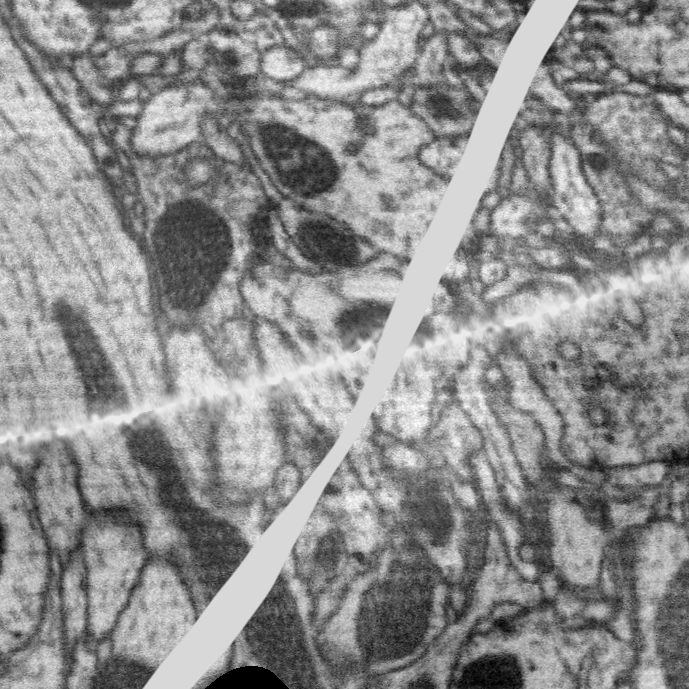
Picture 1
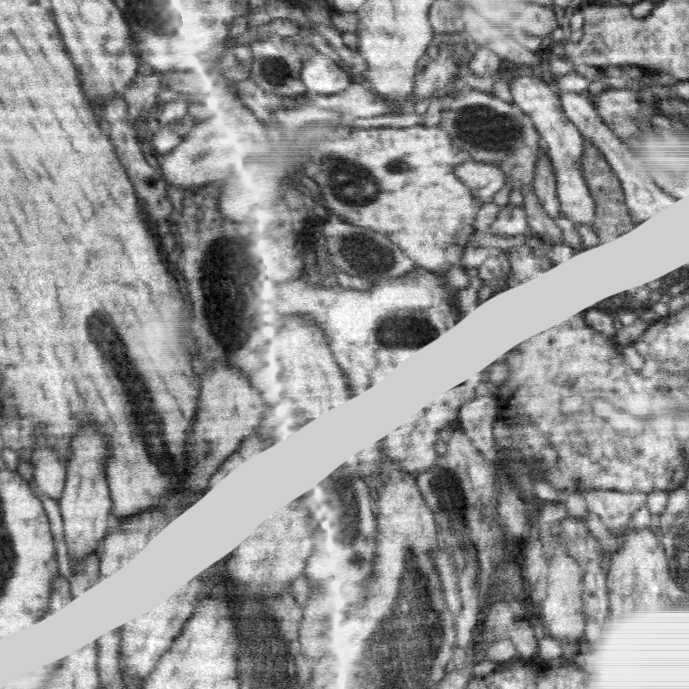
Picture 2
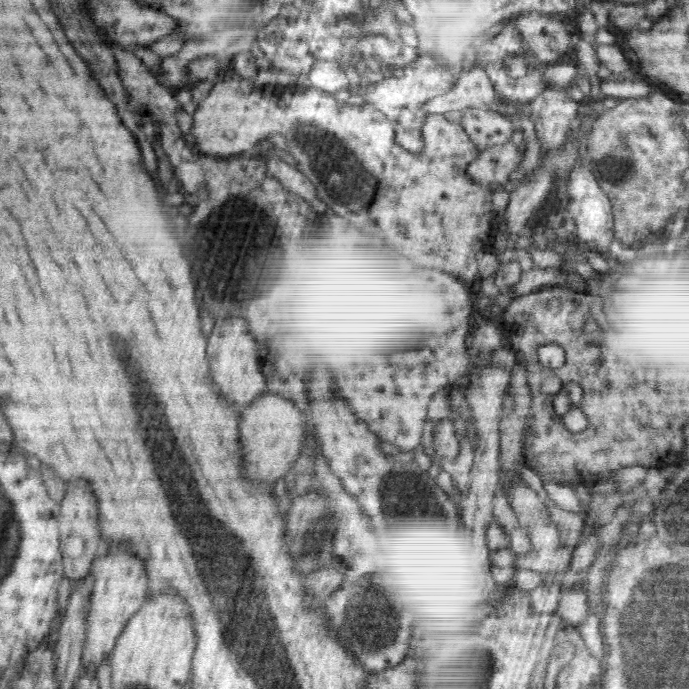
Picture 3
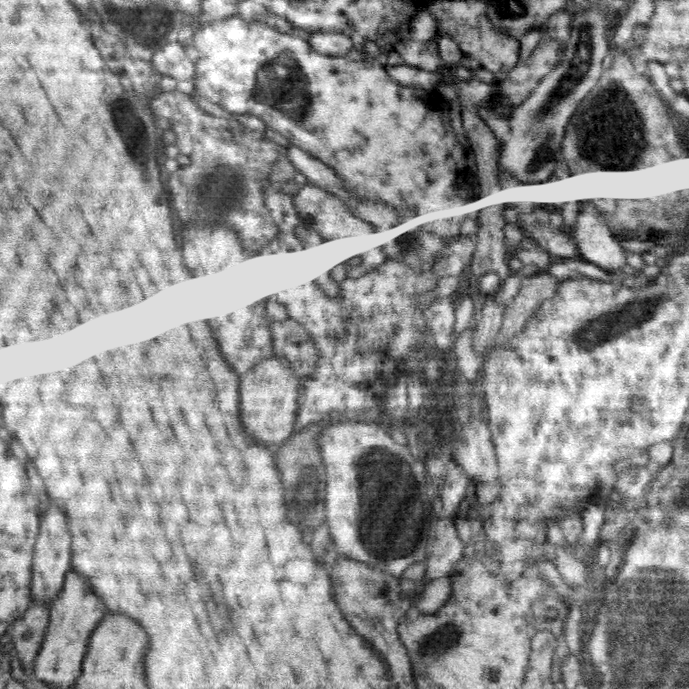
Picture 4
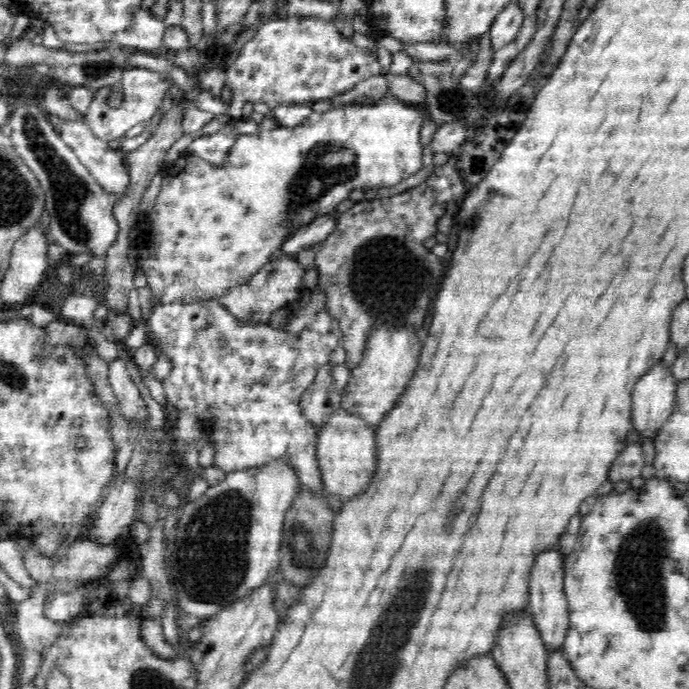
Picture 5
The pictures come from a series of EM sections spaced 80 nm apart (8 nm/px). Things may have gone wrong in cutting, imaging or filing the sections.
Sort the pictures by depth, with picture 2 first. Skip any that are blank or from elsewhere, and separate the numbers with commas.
2, 1, 3, 5, 4

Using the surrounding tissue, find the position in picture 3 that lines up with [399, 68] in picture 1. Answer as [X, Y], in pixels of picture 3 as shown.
[443, 84]

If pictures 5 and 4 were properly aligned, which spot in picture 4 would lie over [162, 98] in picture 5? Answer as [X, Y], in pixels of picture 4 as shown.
[452, 31]

